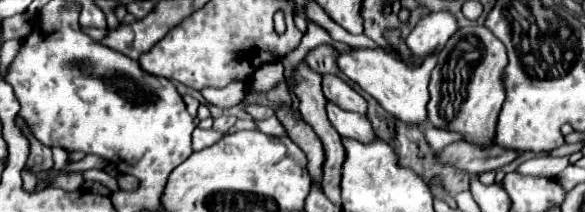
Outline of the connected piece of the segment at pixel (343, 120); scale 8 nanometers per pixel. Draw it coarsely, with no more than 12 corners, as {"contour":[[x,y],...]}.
{"contour":[[326,103],[328,121],[342,137],[372,141],[366,115]]}

